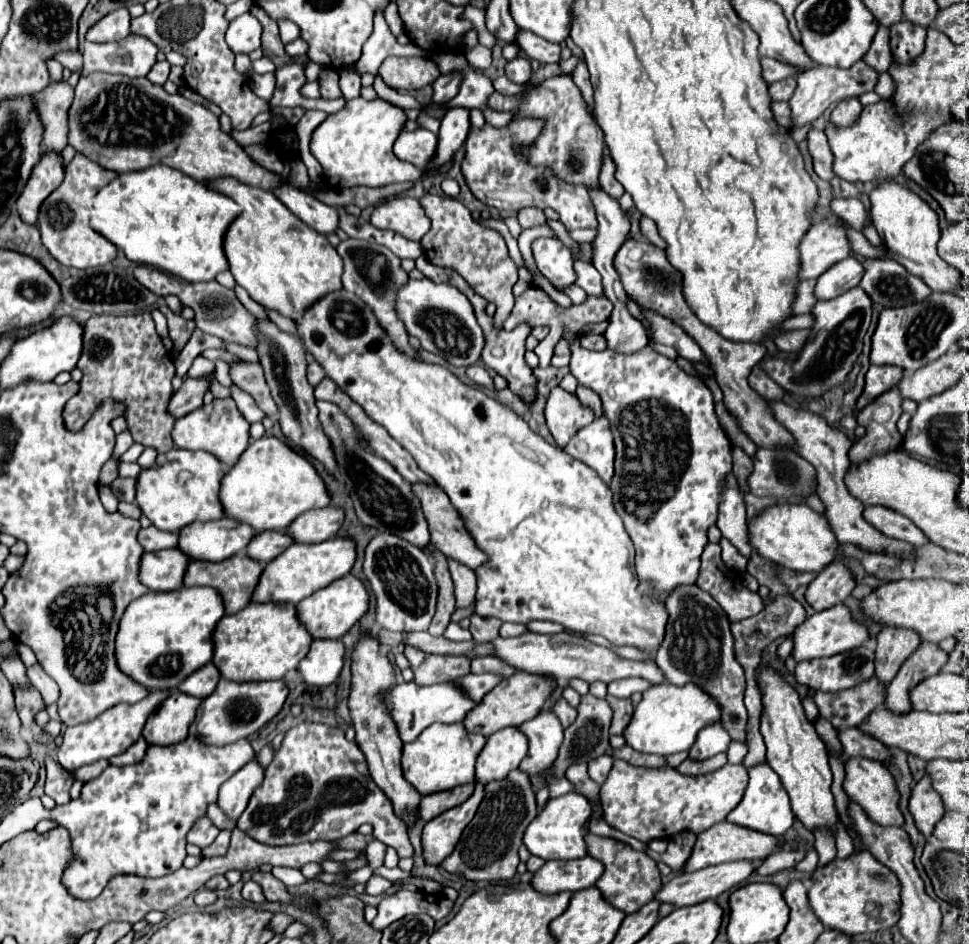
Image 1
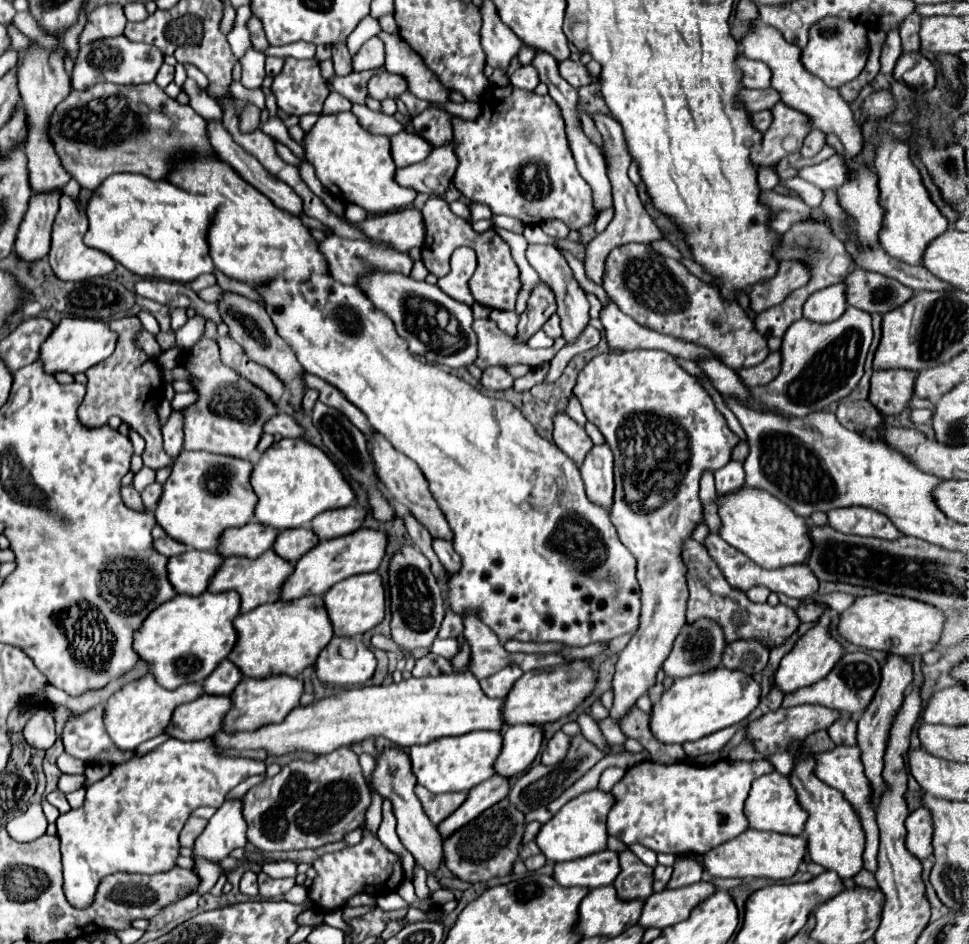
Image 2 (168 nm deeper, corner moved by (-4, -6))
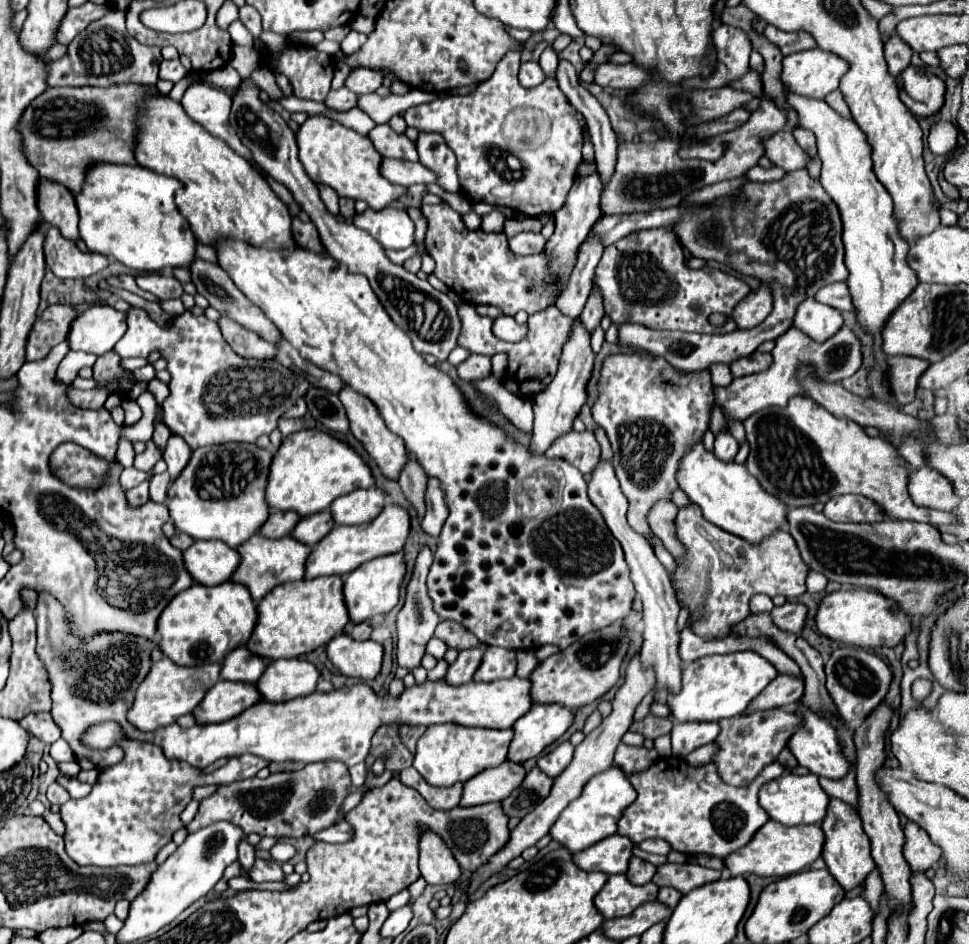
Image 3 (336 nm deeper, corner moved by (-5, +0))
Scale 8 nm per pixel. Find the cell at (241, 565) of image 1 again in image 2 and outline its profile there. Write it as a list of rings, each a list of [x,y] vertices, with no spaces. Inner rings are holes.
[[[274,550],[264,552],[262,556],[248,560],[248,558],[224,558],[220,568],[210,580],[210,590],[208,592],[224,592],[224,590],[236,590],[240,594],[242,606],[240,612],[250,612],[262,604],[276,602],[280,596],[280,584],[290,576],[292,564],[282,560],[280,556],[274,554]]]

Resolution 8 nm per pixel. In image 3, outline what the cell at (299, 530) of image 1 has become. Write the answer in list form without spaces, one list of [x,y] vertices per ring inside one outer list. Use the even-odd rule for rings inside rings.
[[[371,486],[367,490],[353,490],[345,498],[337,498],[331,506],[335,524],[363,524],[379,516],[385,506],[385,490]]]

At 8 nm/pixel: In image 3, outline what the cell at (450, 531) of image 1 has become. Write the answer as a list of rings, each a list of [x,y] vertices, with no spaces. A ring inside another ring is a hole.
[[[345,384],[345,386],[341,388],[339,400],[343,402],[343,406],[345,406],[345,410],[347,410],[347,418],[349,418],[351,432],[355,434],[355,438],[363,442],[365,450],[367,450],[369,456],[377,462],[377,466],[381,468],[381,472],[383,472],[389,480],[397,480],[397,474],[401,472],[401,466],[405,466],[405,458],[407,458],[403,440],[401,440],[397,434],[393,434],[393,432],[385,426],[385,422],[383,422],[379,410],[377,410],[377,406],[375,406],[369,398],[365,398],[363,394],[355,392],[351,386]]]

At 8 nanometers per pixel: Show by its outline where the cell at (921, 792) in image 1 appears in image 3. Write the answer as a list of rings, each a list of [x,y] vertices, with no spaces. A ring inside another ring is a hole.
[[[907,822],[903,832],[905,832],[905,858],[911,870],[913,872],[929,870],[941,858],[941,848],[935,846],[925,834],[925,830],[921,830],[913,822]]]

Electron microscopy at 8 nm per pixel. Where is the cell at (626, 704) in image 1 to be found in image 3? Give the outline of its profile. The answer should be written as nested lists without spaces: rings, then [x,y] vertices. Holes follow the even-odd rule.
[[[649,714],[645,720],[641,720],[641,722],[633,722],[629,730],[631,730],[631,732],[639,732],[639,734],[643,734],[645,738],[655,740],[657,736],[669,734],[671,728],[673,728],[671,720],[667,720],[667,718],[657,718],[657,716]]]

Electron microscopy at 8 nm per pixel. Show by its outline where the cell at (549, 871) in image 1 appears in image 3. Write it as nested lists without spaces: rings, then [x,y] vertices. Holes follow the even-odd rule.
[[[613,834],[605,838],[605,842],[597,842],[597,846],[589,846],[589,850],[581,850],[575,854],[575,864],[581,870],[599,870],[605,874],[625,874],[629,866],[629,858],[633,856],[633,842],[621,834]]]

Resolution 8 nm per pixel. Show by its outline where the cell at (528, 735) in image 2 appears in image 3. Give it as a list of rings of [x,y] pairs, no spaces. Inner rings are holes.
[[[533,704],[529,714],[521,716],[513,726],[515,736],[509,746],[509,760],[523,764],[539,756],[567,732],[573,720],[575,714],[571,708],[559,704]]]

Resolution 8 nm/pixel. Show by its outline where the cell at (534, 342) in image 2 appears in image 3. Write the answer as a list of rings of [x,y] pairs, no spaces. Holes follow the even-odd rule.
[[[497,316],[493,320],[493,334],[505,342],[519,342],[527,326],[519,326],[511,316]]]

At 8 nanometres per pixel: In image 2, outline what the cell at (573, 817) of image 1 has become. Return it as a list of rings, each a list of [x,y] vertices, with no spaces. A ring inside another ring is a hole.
[[[598,788],[572,798],[566,806],[560,808],[558,814],[554,814],[540,828],[540,832],[536,836],[538,848],[552,862],[568,862],[568,860],[584,858],[584,856],[606,850],[606,838],[608,838],[608,834],[606,834],[606,814],[608,814],[612,804],[614,804],[612,794],[600,792]]]

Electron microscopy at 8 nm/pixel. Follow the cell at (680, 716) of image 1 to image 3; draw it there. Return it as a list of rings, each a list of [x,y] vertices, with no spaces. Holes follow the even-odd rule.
[[[733,652],[733,654],[713,654],[703,656],[697,662],[691,662],[683,670],[683,688],[677,698],[669,698],[669,708],[675,720],[679,722],[717,722],[721,718],[731,718],[741,714],[749,704],[749,698],[755,698],[773,678],[777,676],[775,666],[757,652]]]

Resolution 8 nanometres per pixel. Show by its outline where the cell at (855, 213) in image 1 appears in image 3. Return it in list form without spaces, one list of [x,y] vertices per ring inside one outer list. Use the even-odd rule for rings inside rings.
[[[753,166],[749,168],[743,178],[747,180],[753,180],[753,182],[767,182],[767,180],[777,180],[785,174],[785,170],[777,168],[777,166],[771,166],[771,168],[761,168],[761,166]]]

